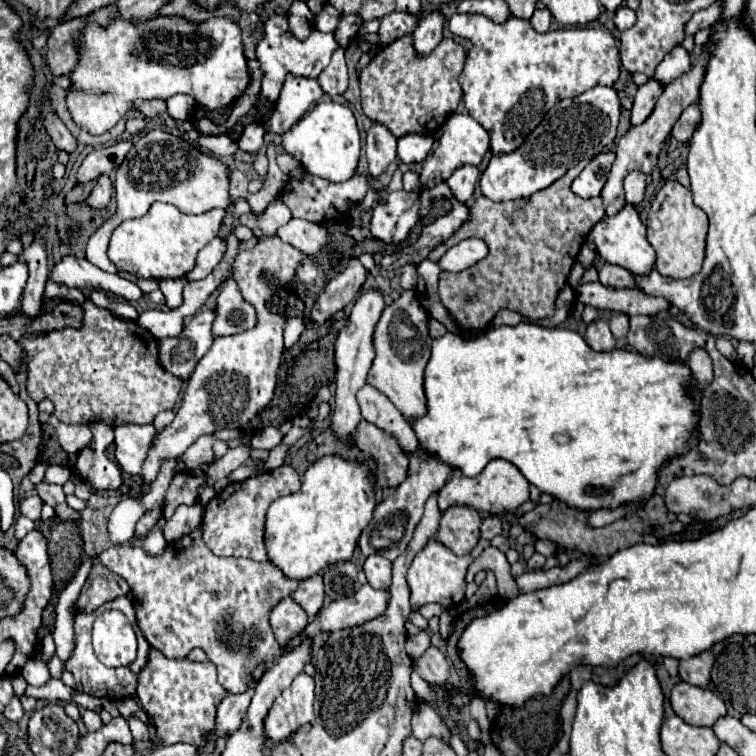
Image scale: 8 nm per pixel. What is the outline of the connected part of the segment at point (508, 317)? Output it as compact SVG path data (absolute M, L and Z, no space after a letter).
M506 309L505 314L497 314L495 320L493 320L493 326L503 326L503 324L509 324L509 326L517 326L519 322L526 322L527 318L519 314L519 312Z

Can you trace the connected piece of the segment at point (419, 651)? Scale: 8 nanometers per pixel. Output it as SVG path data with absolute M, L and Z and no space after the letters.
M419 632L417 636L409 636L407 638L407 652L413 660L417 660L417 656L423 656L425 654L425 648L429 648L429 642L427 642L427 636L425 632Z

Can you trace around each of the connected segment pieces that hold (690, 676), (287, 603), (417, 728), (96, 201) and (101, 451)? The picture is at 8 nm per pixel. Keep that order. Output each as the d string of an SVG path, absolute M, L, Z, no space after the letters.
M705 650L705 652L689 658L689 660L681 660L679 662L681 680L687 684L693 684L693 686L701 686L701 688L707 686L713 660L715 660L715 656L711 650Z
M283 598L271 610L269 622L271 622L271 630L273 630L279 646L285 646L285 642L289 638L299 634L309 624L309 618L307 618L305 610L293 598Z
M419 704L419 708L413 714L411 726L413 736L419 740L425 740L429 736L443 736L443 742L447 742L449 728L445 722L441 722L441 716L429 704Z
M101 176L101 178L95 182L91 194L85 198L85 204L87 204L89 208L103 210L103 208L107 208L109 198L111 198L111 182L109 182L107 176Z
M103 420L89 422L87 426L93 432L93 440L89 446L77 452L75 470L81 474L93 494L117 490L121 486L121 470L105 454L107 446L113 442L113 426L105 424Z

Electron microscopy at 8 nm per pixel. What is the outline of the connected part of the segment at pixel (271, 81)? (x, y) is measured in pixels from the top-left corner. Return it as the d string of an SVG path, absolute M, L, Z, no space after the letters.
M279 14L269 16L263 22L263 36L257 42L257 58L255 58L261 64L261 72L263 72L261 94L269 102L275 102L279 98L279 92L287 74L317 78L319 72L329 64L331 54L337 48L339 48L339 42L335 40L335 32L319 32L317 28L311 28L311 34L305 40L299 40L293 36L287 16L279 16Z

